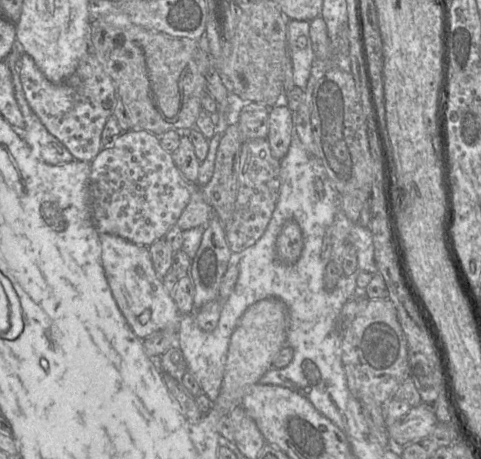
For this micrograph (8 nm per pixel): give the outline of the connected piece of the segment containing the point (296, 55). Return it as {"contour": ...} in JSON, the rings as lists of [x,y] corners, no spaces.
{"contour":[[[288,20],[287,41],[293,68],[293,80],[301,89],[305,89],[316,59],[309,29],[310,21]]]}

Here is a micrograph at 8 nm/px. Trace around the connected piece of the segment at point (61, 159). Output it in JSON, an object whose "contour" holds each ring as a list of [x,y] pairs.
{"contour":[[[18,45],[14,46],[10,54],[3,60],[11,71],[15,99],[25,122],[24,129],[14,126],[11,126],[11,128],[43,162],[50,165],[71,162],[74,160],[72,154],[47,131],[26,101],[19,76],[21,52]]]}

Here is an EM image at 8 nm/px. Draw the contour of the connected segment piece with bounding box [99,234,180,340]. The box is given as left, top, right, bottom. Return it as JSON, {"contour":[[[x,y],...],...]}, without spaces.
{"contour":[[[100,234],[101,264],[112,296],[127,323],[140,339],[168,327],[177,327],[179,311],[153,268],[148,247],[119,236]]]}

